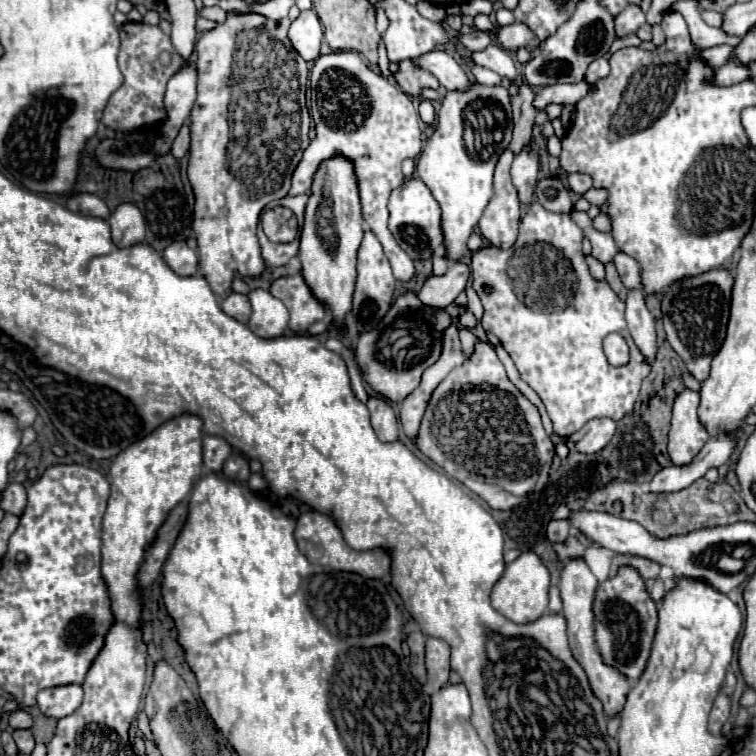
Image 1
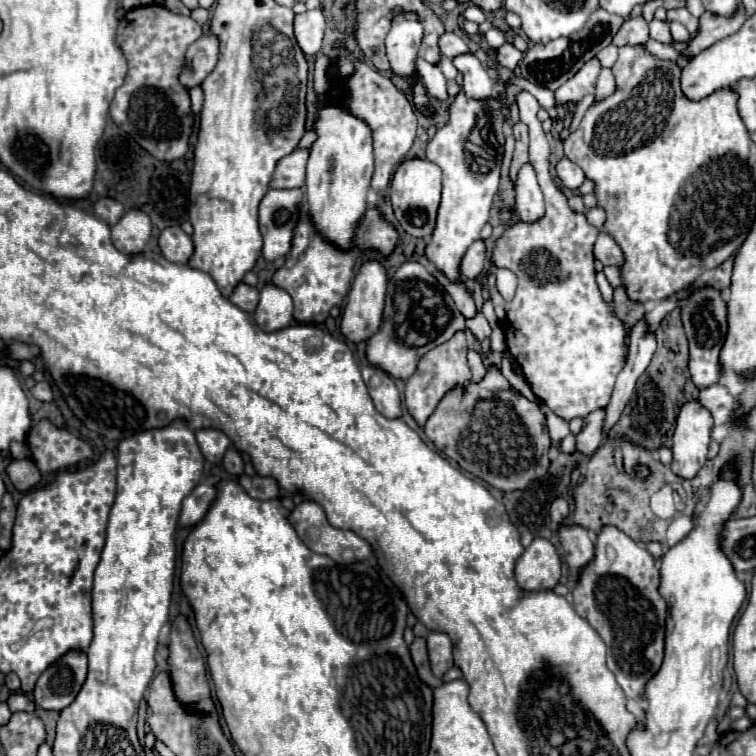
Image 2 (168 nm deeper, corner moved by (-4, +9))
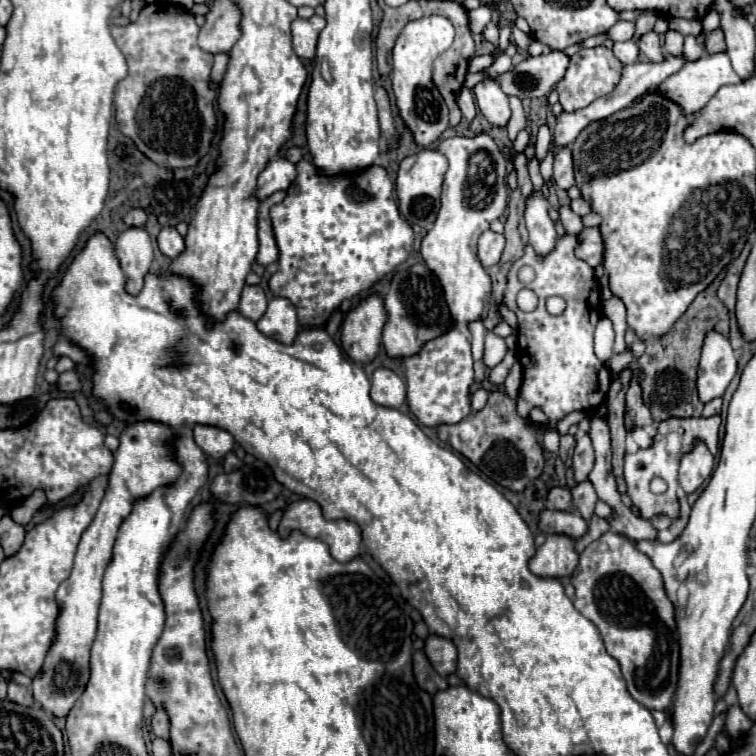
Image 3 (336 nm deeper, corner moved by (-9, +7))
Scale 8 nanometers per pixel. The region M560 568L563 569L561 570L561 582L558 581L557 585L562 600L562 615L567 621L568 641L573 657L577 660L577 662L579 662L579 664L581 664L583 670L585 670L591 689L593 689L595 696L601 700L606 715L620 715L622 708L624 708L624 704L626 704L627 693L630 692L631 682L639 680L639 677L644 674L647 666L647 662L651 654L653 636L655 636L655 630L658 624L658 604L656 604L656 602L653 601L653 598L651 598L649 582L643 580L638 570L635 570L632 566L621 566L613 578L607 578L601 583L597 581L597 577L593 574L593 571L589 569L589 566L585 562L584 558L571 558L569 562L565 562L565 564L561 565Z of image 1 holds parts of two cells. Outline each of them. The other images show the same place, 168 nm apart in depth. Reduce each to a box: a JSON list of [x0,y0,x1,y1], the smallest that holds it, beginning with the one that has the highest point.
[[557,558,631,715],[593,566,658,682]]

